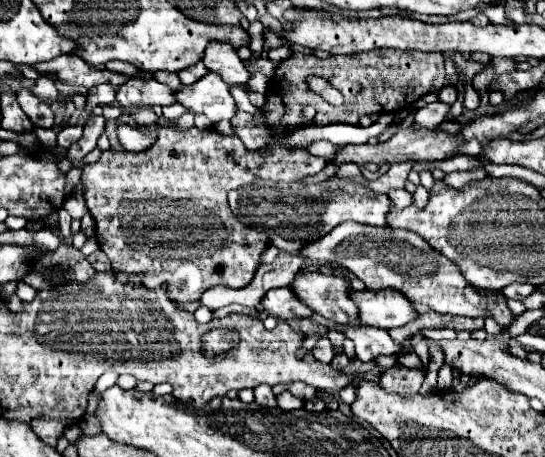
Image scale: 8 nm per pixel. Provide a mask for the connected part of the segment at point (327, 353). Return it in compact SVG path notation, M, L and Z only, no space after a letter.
M327 341L326 346L320 346L319 351L316 347L312 350L313 356L320 362L329 364L331 360L334 358L335 354L332 349L331 342Z

